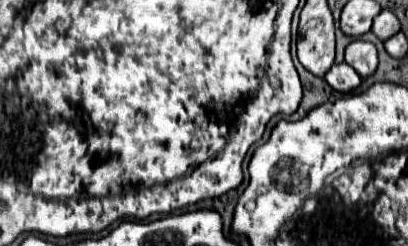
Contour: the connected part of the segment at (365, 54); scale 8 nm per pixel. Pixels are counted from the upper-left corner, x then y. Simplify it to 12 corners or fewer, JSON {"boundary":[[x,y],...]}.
{"boundary":[[355,40],[345,50],[345,62],[361,78],[377,70],[377,50]]}

